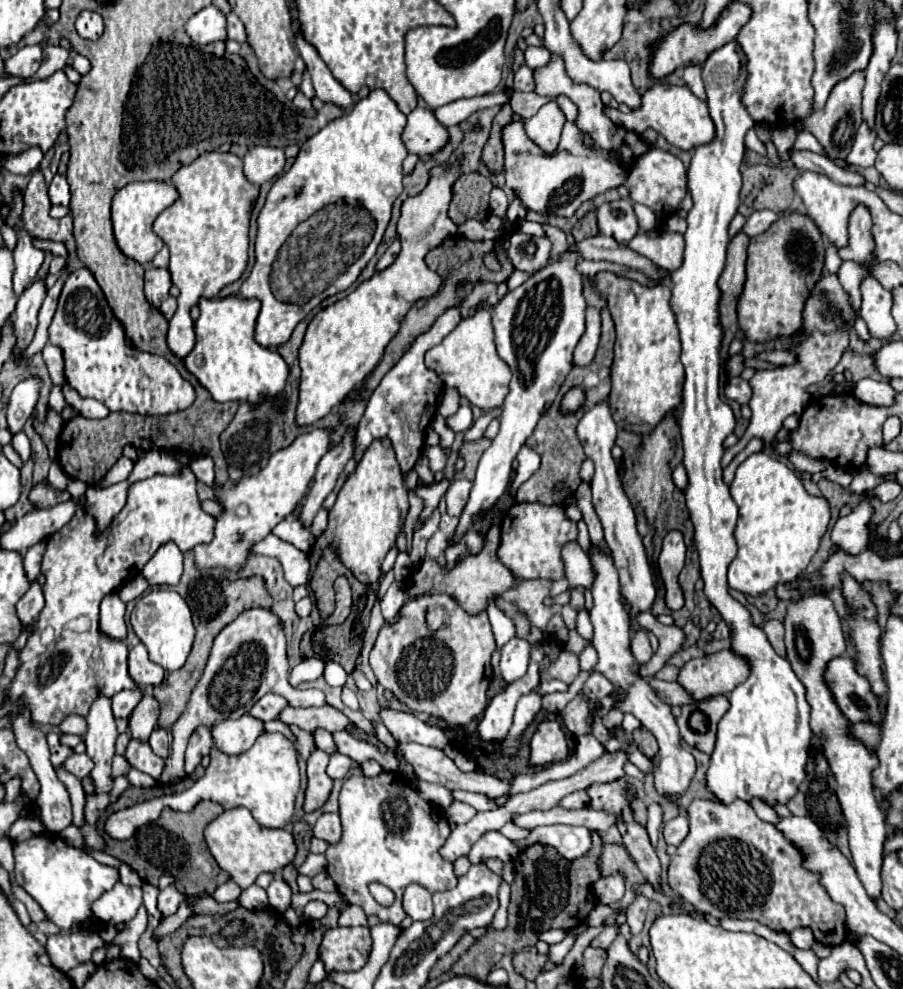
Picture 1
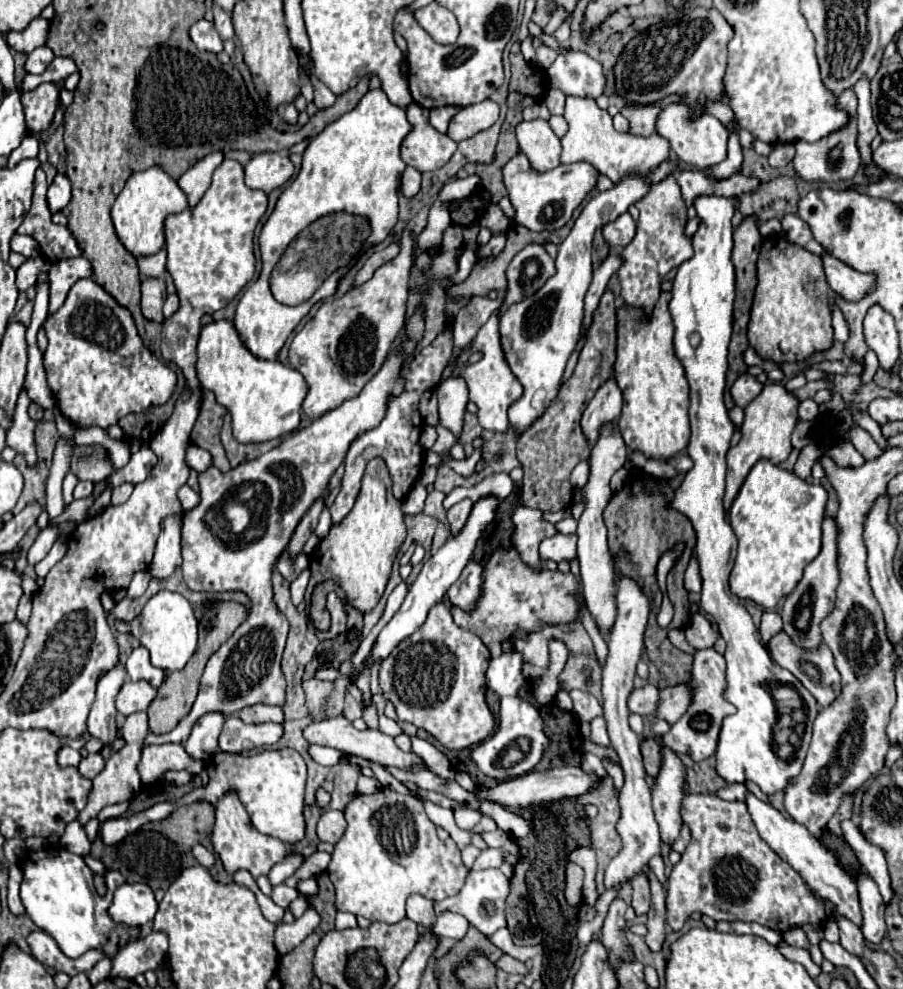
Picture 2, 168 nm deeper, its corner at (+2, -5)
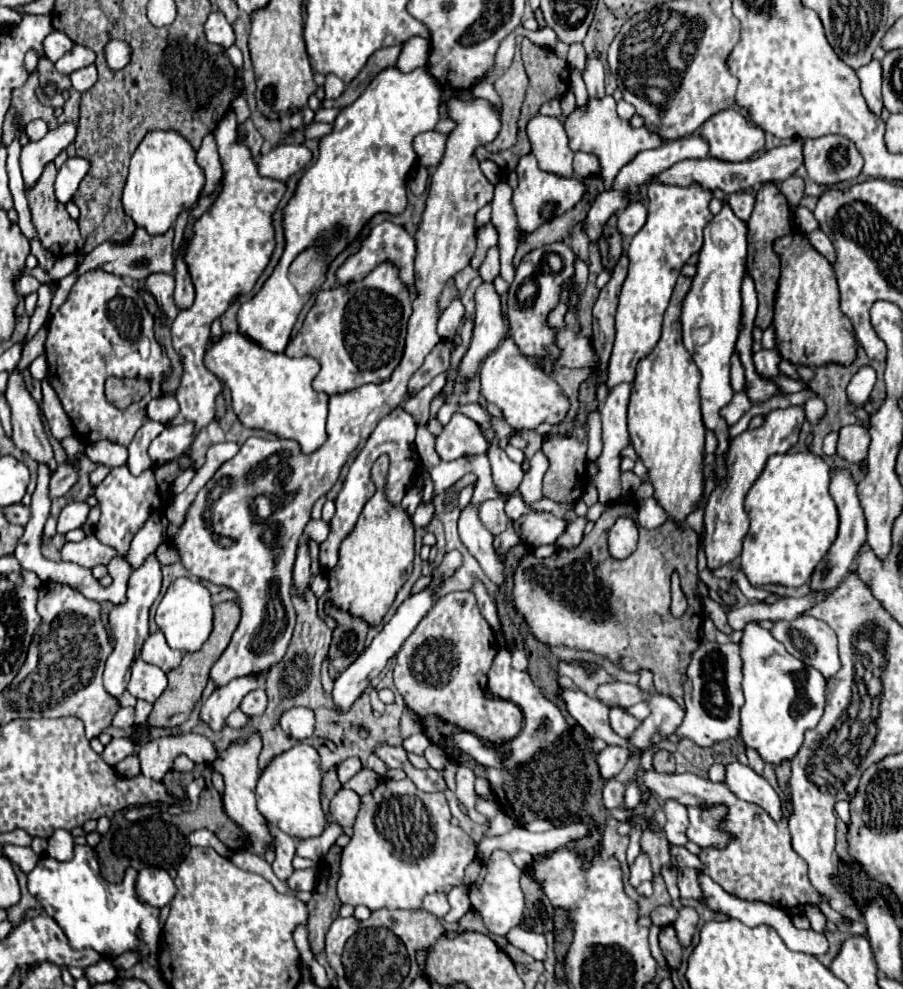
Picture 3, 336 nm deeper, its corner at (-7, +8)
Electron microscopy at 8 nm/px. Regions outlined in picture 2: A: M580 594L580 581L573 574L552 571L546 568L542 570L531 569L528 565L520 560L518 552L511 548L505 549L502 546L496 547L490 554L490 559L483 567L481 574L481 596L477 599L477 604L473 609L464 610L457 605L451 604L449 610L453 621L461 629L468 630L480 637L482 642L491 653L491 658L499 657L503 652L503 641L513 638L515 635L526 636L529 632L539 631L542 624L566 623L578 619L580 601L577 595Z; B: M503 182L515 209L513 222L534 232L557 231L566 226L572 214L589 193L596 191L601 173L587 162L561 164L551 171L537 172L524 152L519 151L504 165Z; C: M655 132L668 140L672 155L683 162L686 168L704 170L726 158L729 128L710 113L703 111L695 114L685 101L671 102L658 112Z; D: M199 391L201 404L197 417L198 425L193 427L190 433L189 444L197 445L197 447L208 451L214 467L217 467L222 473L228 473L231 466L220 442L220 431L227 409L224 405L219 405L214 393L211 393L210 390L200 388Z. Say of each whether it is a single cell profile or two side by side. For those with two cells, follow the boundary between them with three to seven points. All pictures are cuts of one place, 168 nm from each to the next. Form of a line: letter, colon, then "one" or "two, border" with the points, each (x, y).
A: one
B: one
C: one
D: one

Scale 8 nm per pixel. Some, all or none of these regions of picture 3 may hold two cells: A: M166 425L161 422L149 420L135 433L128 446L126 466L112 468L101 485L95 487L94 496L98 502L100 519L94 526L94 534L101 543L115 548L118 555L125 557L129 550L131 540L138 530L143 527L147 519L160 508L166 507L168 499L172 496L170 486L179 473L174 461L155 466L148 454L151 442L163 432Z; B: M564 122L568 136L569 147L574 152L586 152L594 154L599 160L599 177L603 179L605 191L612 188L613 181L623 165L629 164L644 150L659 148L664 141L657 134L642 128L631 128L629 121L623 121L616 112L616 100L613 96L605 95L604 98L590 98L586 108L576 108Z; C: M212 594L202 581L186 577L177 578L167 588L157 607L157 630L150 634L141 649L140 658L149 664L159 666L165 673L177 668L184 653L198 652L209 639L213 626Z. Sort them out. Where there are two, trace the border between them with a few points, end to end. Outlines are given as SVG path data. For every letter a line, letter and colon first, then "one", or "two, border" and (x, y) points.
A: two, border (126, 464), (126, 467), (134, 475), (148, 467), (154, 466)
B: one
C: two, border (159, 628), (166, 642), (171, 647), (184, 652)

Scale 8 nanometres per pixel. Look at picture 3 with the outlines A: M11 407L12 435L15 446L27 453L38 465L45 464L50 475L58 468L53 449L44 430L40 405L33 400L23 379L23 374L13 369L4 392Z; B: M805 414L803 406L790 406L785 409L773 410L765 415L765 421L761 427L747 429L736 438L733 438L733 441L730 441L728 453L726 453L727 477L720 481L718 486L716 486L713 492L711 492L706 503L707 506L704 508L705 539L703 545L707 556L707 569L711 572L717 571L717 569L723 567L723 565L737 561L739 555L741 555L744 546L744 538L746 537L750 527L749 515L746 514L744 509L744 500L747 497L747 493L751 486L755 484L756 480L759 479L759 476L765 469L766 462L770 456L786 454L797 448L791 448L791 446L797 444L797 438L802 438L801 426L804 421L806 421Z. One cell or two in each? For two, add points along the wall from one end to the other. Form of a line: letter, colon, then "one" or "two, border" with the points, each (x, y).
A: one
B: one

